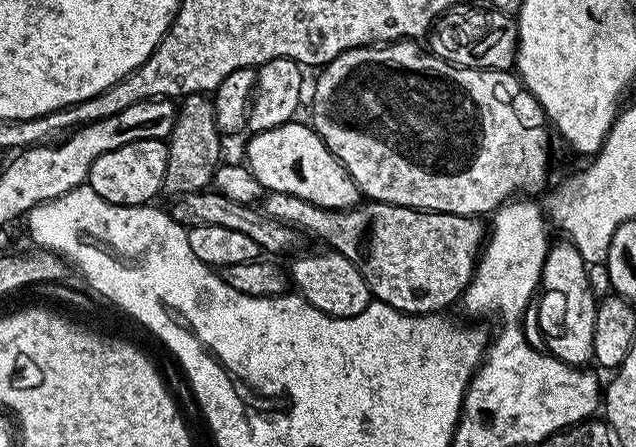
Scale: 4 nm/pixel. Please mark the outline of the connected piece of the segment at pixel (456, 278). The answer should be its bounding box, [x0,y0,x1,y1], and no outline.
[260,192,488,315]

